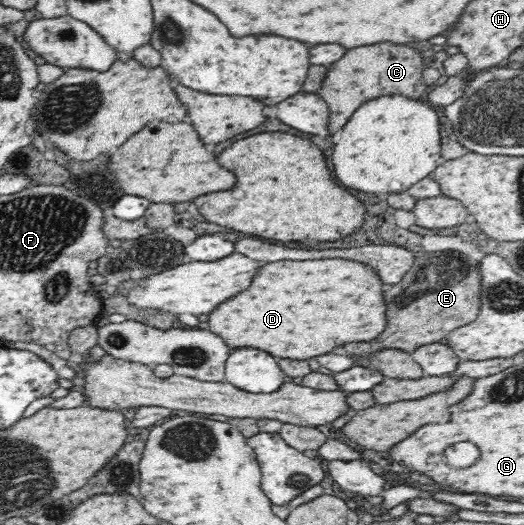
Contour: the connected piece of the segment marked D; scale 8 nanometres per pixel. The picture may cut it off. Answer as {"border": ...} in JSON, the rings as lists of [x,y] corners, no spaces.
{"border":[[[282,260],[266,264],[258,270],[252,286],[246,292],[226,300],[209,312],[206,320],[208,331],[226,340],[230,350],[242,346],[254,346],[270,352],[273,357],[308,360],[332,352],[336,346],[348,342],[368,342],[384,332],[386,326],[386,306],[382,296],[382,282],[372,272],[372,268],[352,262],[352,260]]]}

